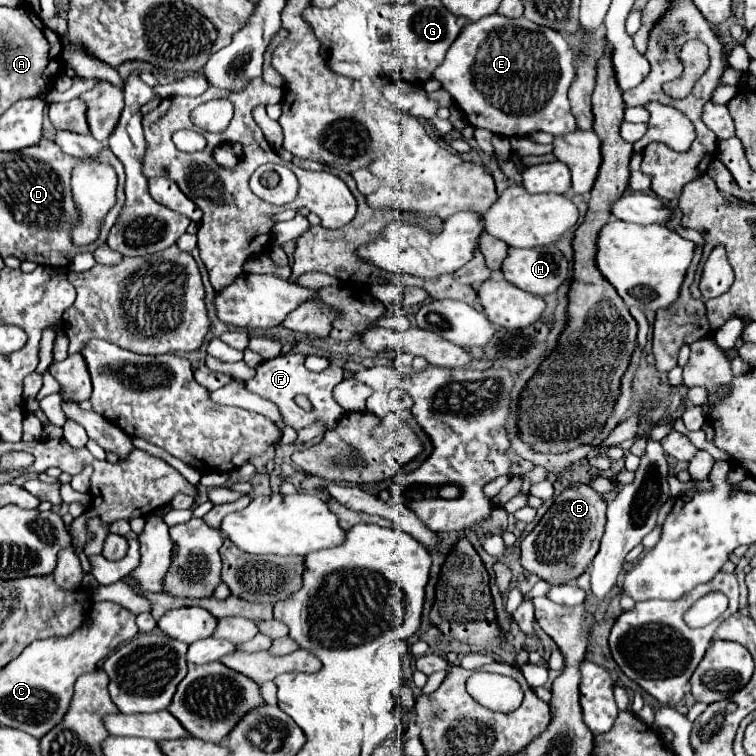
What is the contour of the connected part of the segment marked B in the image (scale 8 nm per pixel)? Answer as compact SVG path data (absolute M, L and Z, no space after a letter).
M571 485L563 491L537 527L521 541L521 565L547 581L549 585L565 585L587 571L589 563L599 551L599 543L605 531L607 499L587 485Z

